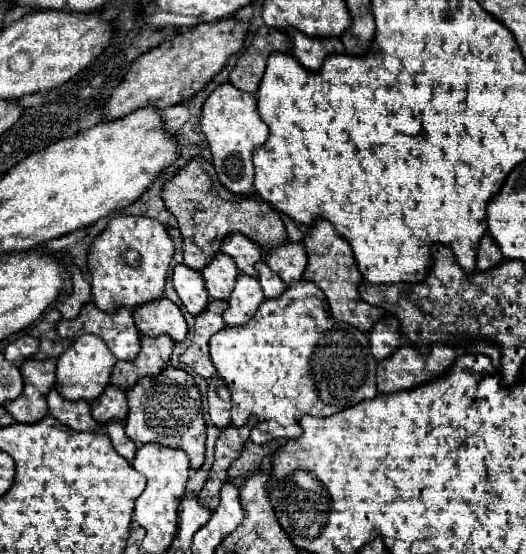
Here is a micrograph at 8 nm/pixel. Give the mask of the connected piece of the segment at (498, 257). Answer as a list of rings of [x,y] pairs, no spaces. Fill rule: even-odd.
[[[486,234],[480,242],[478,248],[478,270],[490,270],[494,266],[498,266],[500,262],[504,262],[504,254],[498,250],[498,244],[494,242],[494,238],[490,238],[490,234]]]

